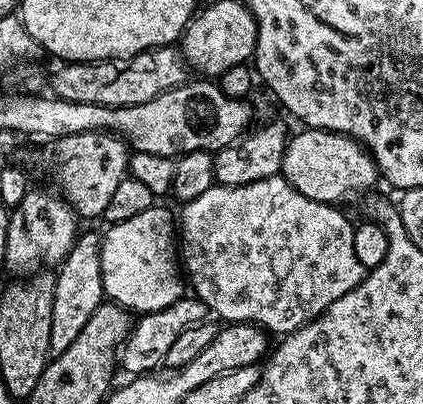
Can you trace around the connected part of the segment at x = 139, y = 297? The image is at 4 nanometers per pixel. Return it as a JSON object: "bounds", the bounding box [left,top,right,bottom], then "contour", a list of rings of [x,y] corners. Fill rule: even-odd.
{"bounds":[101,206,187,314],"contour":[[[154,206],[143,210],[143,214],[137,215],[136,218],[127,218],[127,222],[108,225],[108,227],[104,229],[101,238],[101,273],[103,274],[103,290],[105,291],[106,297],[108,297],[112,303],[118,304],[121,308],[129,309],[130,313],[144,314],[154,312],[155,310],[163,310],[167,306],[171,306],[171,302],[179,302],[181,297],[186,295],[187,284],[183,279],[182,269],[179,267],[179,232],[175,227],[174,213],[172,216],[167,209]]]}

